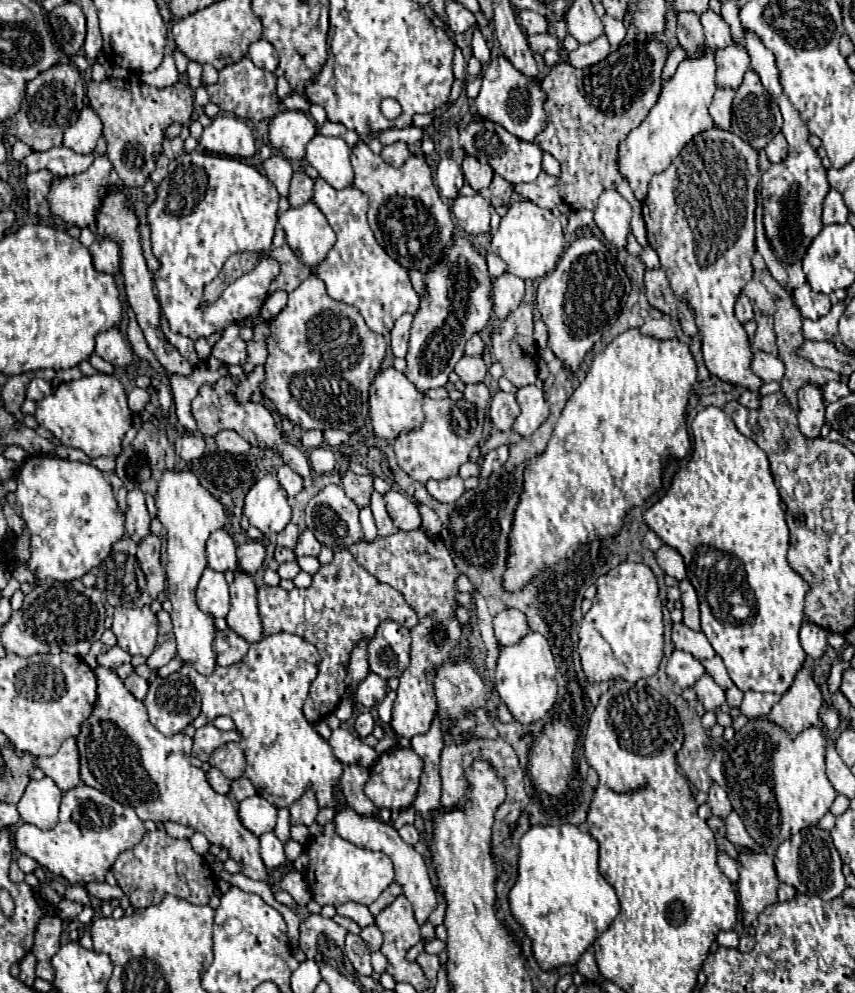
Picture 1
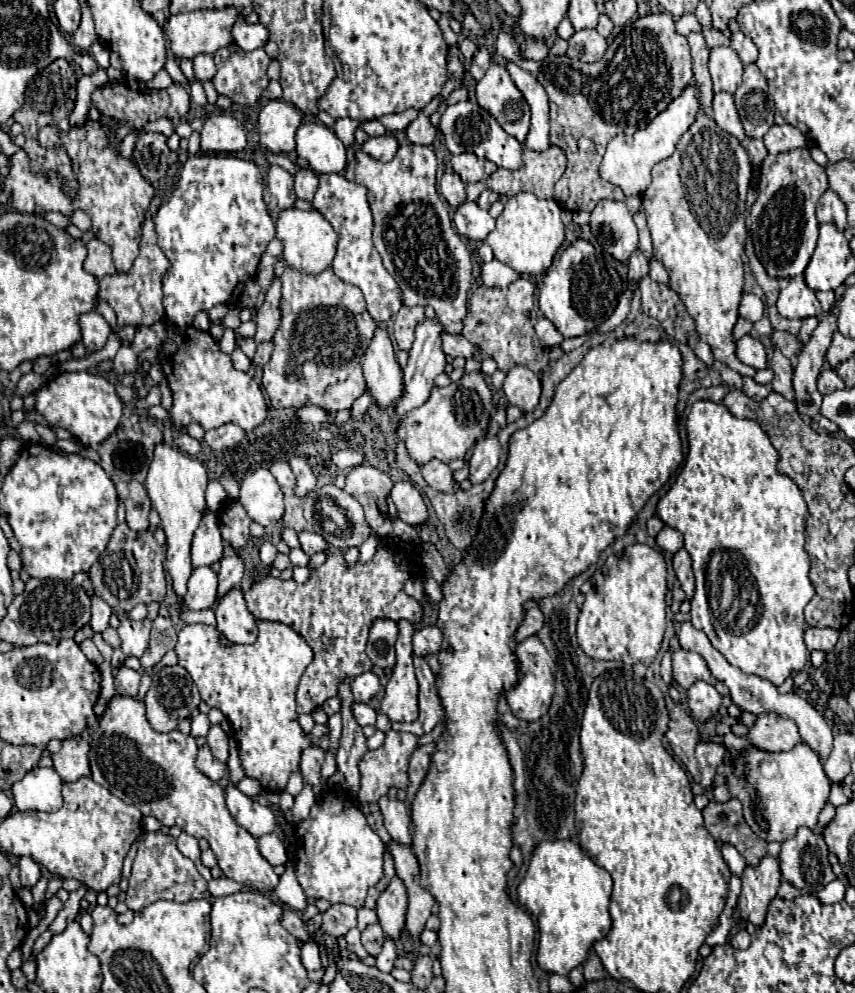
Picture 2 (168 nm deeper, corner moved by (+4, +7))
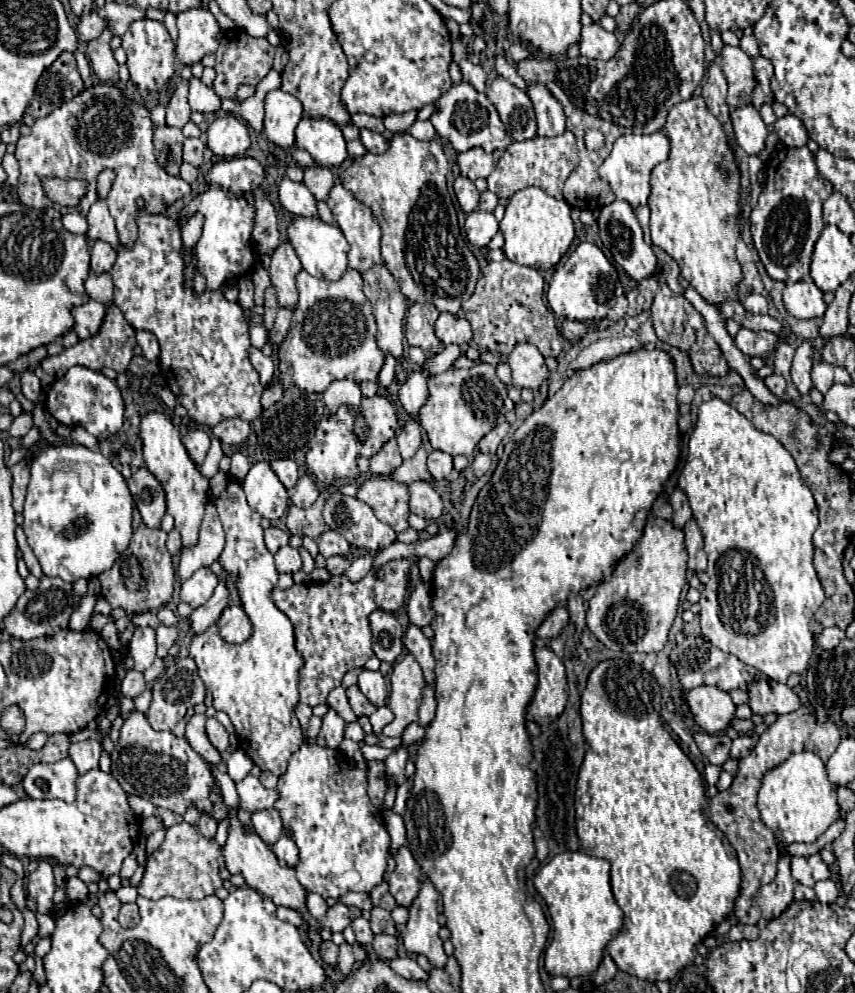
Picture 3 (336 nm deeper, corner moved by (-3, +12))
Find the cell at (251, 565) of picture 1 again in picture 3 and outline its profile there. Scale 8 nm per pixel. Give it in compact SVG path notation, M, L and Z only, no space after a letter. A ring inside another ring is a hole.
M219 582L213 596L209 598L209 602L191 612L191 616L189 616L189 632L191 634L203 634L209 626L213 626L219 620L223 608L227 606L227 598L229 598L229 590L227 590L225 582Z

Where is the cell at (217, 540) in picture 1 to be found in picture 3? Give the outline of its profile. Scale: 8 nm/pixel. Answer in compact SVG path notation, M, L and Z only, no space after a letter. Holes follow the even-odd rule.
M207 504L205 516L199 528L199 540L191 548L181 550L181 562L179 562L179 578L181 582L187 580L195 570L209 568L225 546L225 534L217 516L217 510L213 504Z

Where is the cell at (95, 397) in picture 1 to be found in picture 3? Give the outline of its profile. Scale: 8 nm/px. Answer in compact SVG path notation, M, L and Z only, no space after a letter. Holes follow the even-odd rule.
M83 366L69 368L67 374L51 386L51 390L47 392L47 410L61 424L69 428L81 426L97 440L105 440L107 436L115 434L123 424L123 398L115 382L101 372Z

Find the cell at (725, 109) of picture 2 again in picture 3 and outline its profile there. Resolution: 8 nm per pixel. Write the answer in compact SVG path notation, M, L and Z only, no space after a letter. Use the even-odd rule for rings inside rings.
M751 106L737 108L737 110L731 112L731 120L733 120L737 144L749 156L757 156L765 148L765 140L767 140L767 134L769 134L759 112Z

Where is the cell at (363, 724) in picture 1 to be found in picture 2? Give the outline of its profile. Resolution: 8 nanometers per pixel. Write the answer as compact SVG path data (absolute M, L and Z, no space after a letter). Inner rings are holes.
M354 703L352 705L354 719L364 727L364 725L376 725L376 711L368 707L366 703Z

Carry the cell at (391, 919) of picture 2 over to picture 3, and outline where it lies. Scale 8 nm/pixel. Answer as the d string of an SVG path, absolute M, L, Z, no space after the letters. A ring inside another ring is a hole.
M401 846L397 850L395 862L397 862L397 866L389 878L389 892L395 896L399 906L409 906L421 888L421 880L419 880L421 868L415 862L415 858L411 856L409 848L405 848L405 846Z

